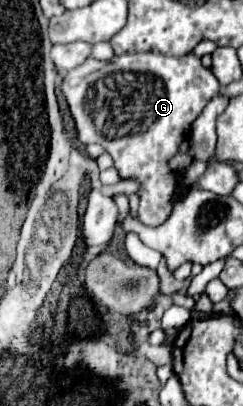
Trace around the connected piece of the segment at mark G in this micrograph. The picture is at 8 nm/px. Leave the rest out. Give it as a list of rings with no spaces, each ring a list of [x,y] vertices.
[[[133,52],[115,56],[109,62],[87,58],[81,66],[67,72],[61,84],[61,92],[75,120],[77,140],[81,144],[101,144],[105,152],[113,158],[119,176],[139,182],[139,190],[135,194],[139,196],[139,220],[143,224],[163,224],[171,216],[175,202],[189,190],[183,178],[179,178],[181,174],[169,166],[169,160],[187,140],[193,120],[197,120],[205,104],[221,92],[221,84],[213,76],[211,68],[205,68],[201,64],[201,58],[197,58],[193,52],[185,56],[165,56],[161,52]]]

